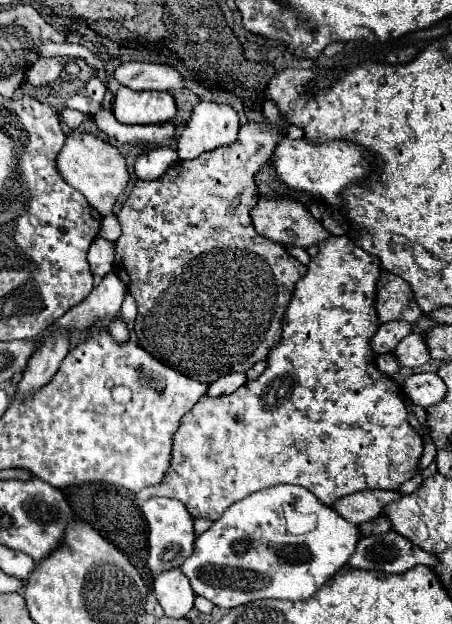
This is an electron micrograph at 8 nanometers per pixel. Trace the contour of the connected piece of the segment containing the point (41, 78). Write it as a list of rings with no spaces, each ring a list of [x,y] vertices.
[[[54,56],[54,58],[40,58],[38,62],[34,62],[28,72],[26,72],[26,82],[30,82],[32,86],[48,86],[52,82],[58,80],[60,72],[64,70],[66,64],[70,62],[78,62],[78,58],[74,56]]]

